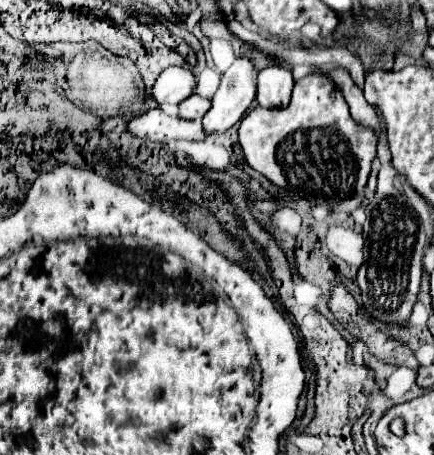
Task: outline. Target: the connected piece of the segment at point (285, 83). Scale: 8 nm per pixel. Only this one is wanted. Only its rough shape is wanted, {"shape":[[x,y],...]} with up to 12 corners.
{"shape":[[289,69],[259,73],[257,101],[283,109],[291,99]]}

